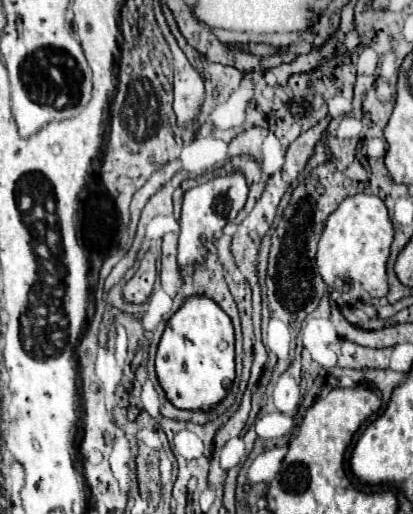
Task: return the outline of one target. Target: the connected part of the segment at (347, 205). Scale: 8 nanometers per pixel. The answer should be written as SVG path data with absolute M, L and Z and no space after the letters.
M356 194L342 200L342 204L328 216L316 252L316 266L322 280L344 302L360 300L362 292L374 298L382 298L388 292L386 262L390 256L390 244L394 230L388 218L388 210L378 196Z

